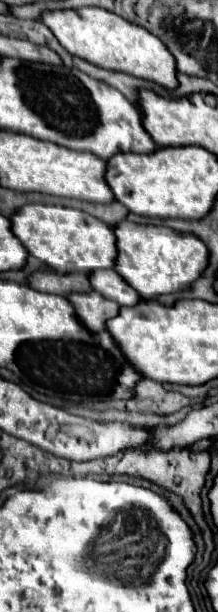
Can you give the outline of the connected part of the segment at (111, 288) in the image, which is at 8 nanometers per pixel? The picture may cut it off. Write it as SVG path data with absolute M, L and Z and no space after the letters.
M95 270L89 274L89 280L95 292L121 306L135 306L141 300L141 296L115 270Z

